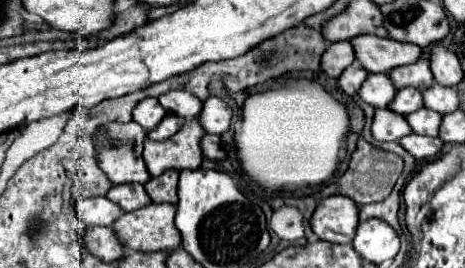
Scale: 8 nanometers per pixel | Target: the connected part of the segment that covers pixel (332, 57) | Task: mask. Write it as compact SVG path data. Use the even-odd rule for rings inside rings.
M336 42L336 44L328 44L326 52L322 54L320 68L330 78L338 78L344 72L344 68L354 64L354 60L356 58L354 58L352 44L350 42Z

